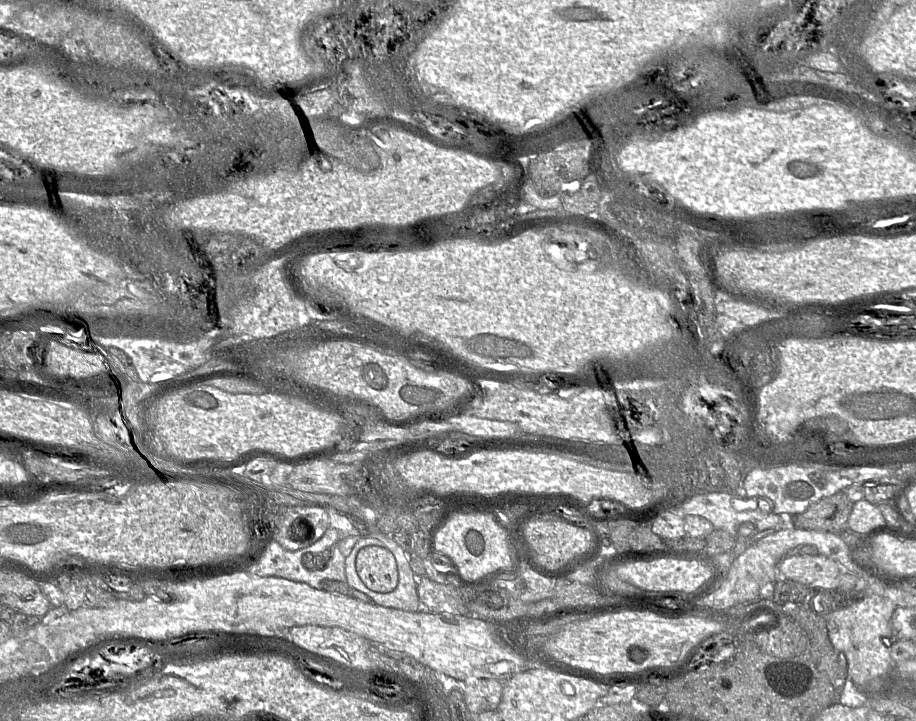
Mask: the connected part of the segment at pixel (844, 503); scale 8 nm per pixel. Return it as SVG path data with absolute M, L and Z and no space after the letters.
M837 492L820 499L804 512L787 519L790 525L797 528L840 534L848 529L848 519L853 504L844 492Z

